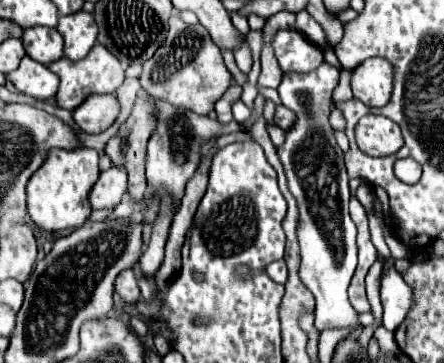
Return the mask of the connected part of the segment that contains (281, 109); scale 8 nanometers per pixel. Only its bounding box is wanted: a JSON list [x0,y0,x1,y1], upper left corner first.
[275,106,295,130]

